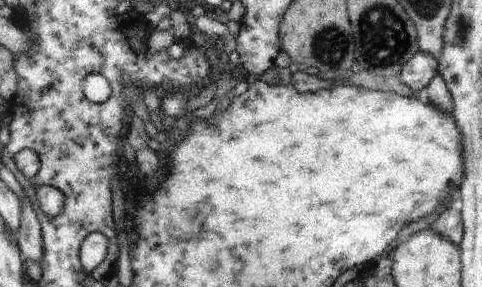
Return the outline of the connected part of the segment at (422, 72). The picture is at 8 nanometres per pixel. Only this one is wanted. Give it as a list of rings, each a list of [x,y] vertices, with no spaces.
[[[416,52],[398,71],[398,81],[402,85],[407,85],[412,92],[421,91],[430,80],[437,74],[437,59],[426,55],[426,53]]]

